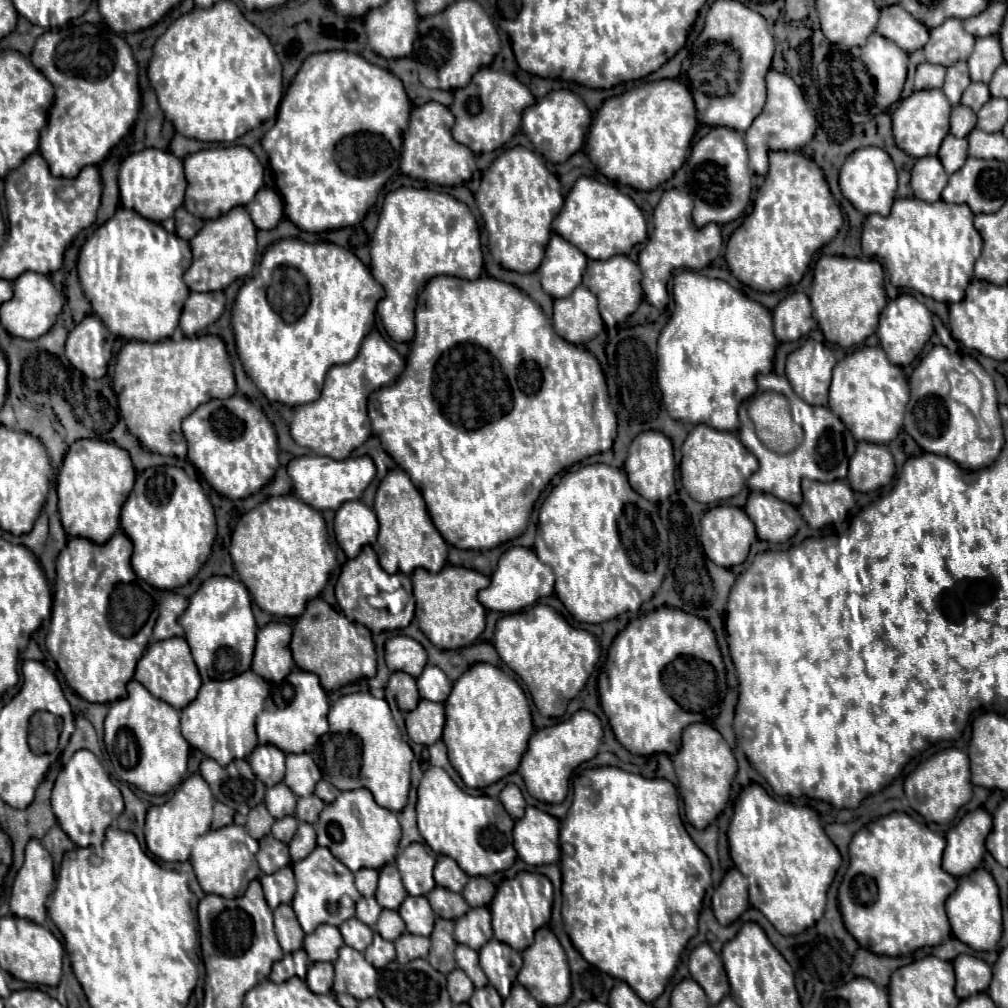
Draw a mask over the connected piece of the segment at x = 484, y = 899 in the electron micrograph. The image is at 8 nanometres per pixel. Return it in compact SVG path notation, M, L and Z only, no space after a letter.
M470 877L468 885L462 891L462 897L470 907L486 907L494 897L496 887L486 877Z

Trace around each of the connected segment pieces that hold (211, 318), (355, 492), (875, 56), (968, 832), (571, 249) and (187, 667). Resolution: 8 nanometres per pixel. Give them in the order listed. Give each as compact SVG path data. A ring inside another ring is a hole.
M222 291L190 293L180 317L182 333L186 337L194 337L198 331L212 325L224 313L224 301Z
M304 455L304 457L294 457L288 463L288 475L292 479L294 495L300 501L306 501L306 505L318 511L324 511L324 509L336 511L342 503L362 497L364 489L372 483L376 475L376 465L368 455L350 457L344 461L334 461L330 457L320 457L320 455Z
M872 33L866 45L860 49L860 59L874 77L876 105L886 111L900 99L908 71L908 55L892 41L886 41L886 37Z
M986 809L970 811L946 833L942 869L952 877L964 877L982 865L986 837L990 833L990 813Z
M552 233L546 257L538 269L542 289L554 299L568 297L580 285L586 263L588 259L578 247Z
M172 637L166 641L152 641L148 645L148 651L136 665L134 679L140 681L154 697L166 701L174 709L184 709L200 689L200 675L194 665L194 659L190 657L190 647L186 645L184 637Z

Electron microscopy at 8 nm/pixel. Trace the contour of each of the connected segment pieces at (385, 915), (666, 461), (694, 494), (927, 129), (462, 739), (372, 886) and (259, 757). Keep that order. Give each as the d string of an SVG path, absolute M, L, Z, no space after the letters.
M384 909L374 929L376 929L382 937L386 937L388 941L394 941L394 939L398 939L398 937L406 931L406 925L404 925L402 917L398 915L398 911Z
M660 431L640 433L632 441L632 445L628 449L624 471L628 475L630 487L634 491L638 491L642 497L646 497L652 503L666 501L670 497L670 493L674 491L674 473L676 473L676 461L674 461L674 453L672 453L672 441L664 433L660 433Z
M696 425L682 445L680 477L688 495L698 503L714 503L730 499L742 491L748 477L758 469L752 453L740 443L738 435L710 429L708 425Z
M930 89L930 91L916 91L910 97L906 97L900 107L891 114L892 131L894 131L894 141L896 145L906 151L910 157L928 157L936 155L940 149L942 139L948 135L950 125L950 103L946 101L946 95L940 89Z
M476 663L454 683L452 693L444 703L444 707L446 707L446 727L442 739L448 747L448 757L452 767L458 771L466 787L484 789L518 769L522 753L526 751L526 741L530 739L534 725L532 725L528 699L522 687L512 677L508 677L502 669L494 665Z
M360 869L356 873L356 889L362 897L372 897L378 885L378 871L376 869Z
M258 745L254 753L248 757L250 767L258 773L258 779L270 787L278 785L284 777L284 759L286 755L274 745Z

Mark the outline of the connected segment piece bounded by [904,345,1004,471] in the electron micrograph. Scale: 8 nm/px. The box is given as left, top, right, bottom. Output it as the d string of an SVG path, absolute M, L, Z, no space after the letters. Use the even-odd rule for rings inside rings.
M936 345L914 369L910 377L910 401L906 405L906 417L904 417L904 431L928 453L942 453L942 457L950 457L952 461L958 461L962 469L976 471L982 467L988 467L994 463L998 453L1004 445L1004 433L1000 425L1000 413L996 403L996 389L992 379L992 391L990 391L990 375L982 369L982 365L971 356L961 352L952 352L944 345ZM958 369L958 373L976 373L980 383L984 385L984 403L982 403L982 419L984 423L990 423L992 427L990 439L982 439L978 435L980 427L976 417L960 403L954 403L950 399L950 383L948 373Z

